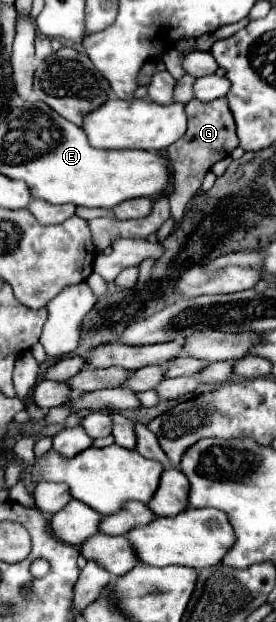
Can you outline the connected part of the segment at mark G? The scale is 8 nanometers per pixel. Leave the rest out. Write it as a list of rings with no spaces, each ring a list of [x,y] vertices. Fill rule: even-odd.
[[[224,97],[208,101],[208,103],[192,99],[186,103],[186,115],[188,115],[186,135],[166,149],[168,159],[172,163],[172,181],[174,181],[174,191],[168,197],[172,213],[174,213],[174,225],[178,225],[178,221],[184,217],[186,203],[200,189],[202,179],[210,171],[210,167],[216,161],[228,157],[238,147],[234,119],[232,119],[232,113],[230,113]]]

